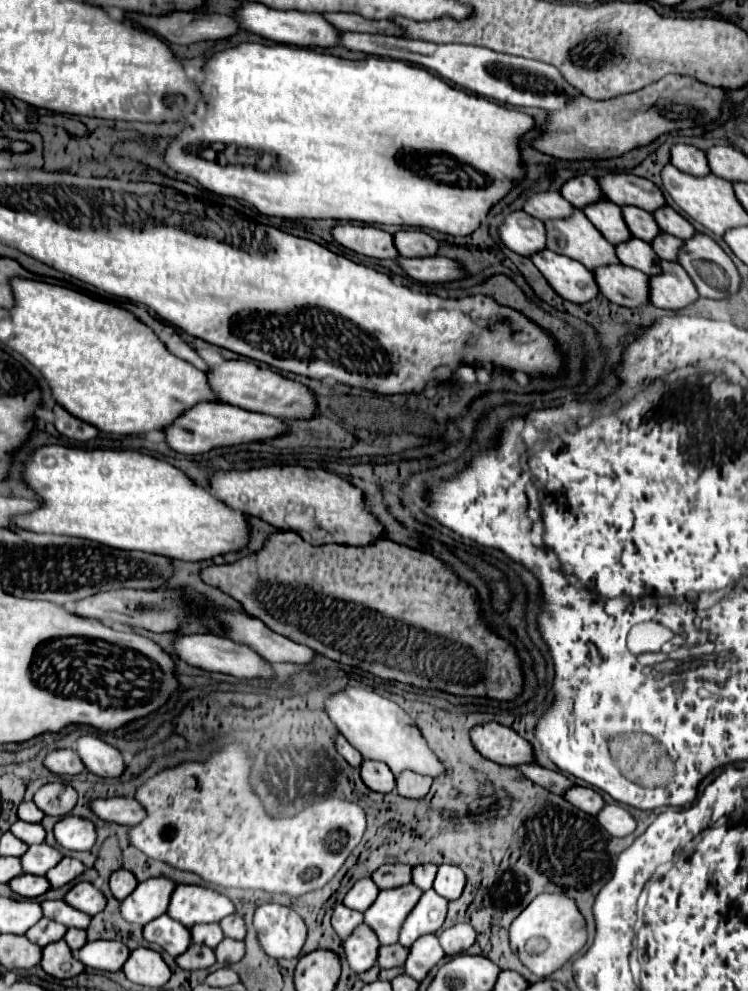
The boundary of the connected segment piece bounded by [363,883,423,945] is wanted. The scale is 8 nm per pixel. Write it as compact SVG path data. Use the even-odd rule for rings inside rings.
M413 883L405 887L385 889L379 893L377 901L363 915L365 915L365 923L375 929L381 945L397 943L401 925L417 905L421 895L423 891L417 889L417 885Z

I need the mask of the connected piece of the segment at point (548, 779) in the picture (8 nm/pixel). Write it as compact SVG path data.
M533 763L533 765L521 765L519 771L521 771L523 775L527 775L529 779L537 781L537 785L541 785L541 787L553 791L553 793L559 793L559 795L565 795L567 789L575 787L575 783L573 783L571 779L567 779L563 773L543 769L543 767L539 767L537 763Z

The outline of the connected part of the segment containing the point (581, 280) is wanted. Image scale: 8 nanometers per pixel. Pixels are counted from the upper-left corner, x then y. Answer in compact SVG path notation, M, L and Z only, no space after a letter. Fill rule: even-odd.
M545 249L535 253L531 261L537 265L537 269L559 297L565 297L571 303L585 303L599 295L599 285L593 277L593 271L575 259Z

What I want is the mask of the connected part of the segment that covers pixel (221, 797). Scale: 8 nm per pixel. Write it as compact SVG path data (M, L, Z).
M231 745L213 755L207 763L185 763L159 773L135 793L135 799L147 807L149 817L131 829L131 843L151 859L165 861L177 869L193 871L205 877L205 881L221 885L224 889L245 891L245 911L237 911L235 905L236 913L245 917L246 927L247 921L251 921L253 927L253 891L263 889L269 893L303 895L325 887L341 869L351 851L359 845L365 833L365 811L357 803L323 799L315 801L295 817L271 819L265 815L259 797L249 787L249 765L249 755L243 747Z

